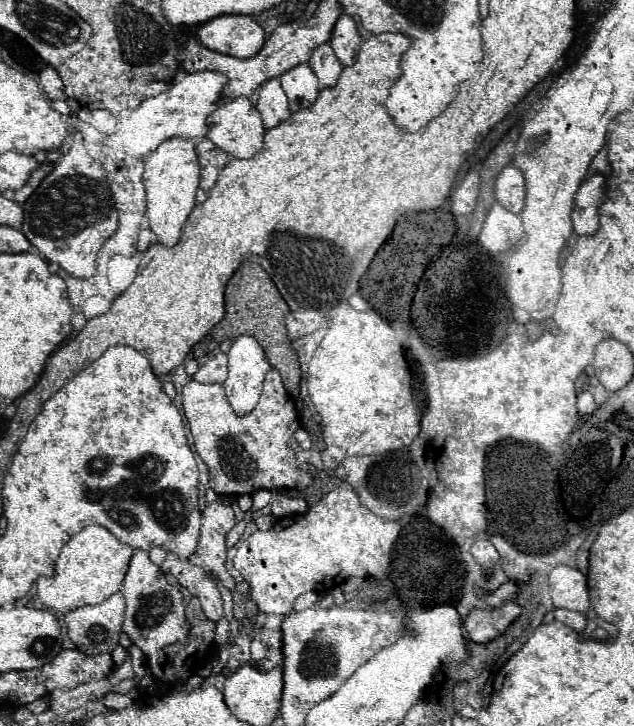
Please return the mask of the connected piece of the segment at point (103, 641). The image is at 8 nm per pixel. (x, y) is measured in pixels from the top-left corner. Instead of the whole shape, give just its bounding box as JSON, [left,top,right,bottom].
[64,593,124,655]

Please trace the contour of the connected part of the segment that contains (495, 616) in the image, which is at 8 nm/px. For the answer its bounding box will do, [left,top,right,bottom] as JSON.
[464,603,518,643]

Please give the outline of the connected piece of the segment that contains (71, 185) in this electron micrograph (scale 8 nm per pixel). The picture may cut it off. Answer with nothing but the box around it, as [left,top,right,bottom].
[22,145,118,277]

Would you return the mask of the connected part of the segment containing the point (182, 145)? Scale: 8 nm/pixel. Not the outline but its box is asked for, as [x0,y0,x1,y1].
[144,137,200,245]

